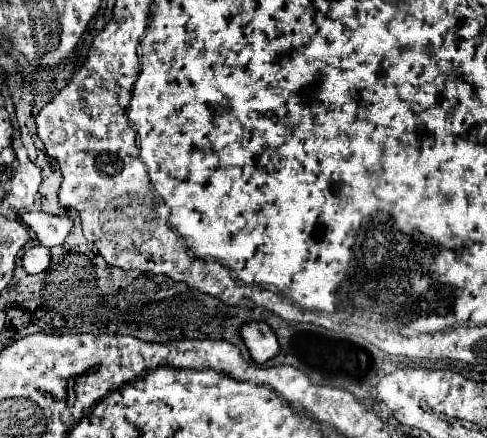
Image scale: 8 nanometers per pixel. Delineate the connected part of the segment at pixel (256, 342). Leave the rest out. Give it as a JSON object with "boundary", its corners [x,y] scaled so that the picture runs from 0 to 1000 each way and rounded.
{"boundary":[[[507,735],[495,744],[495,772],[511,795],[511,808],[524,826],[540,831],[573,804],[569,772],[544,735]]]}

